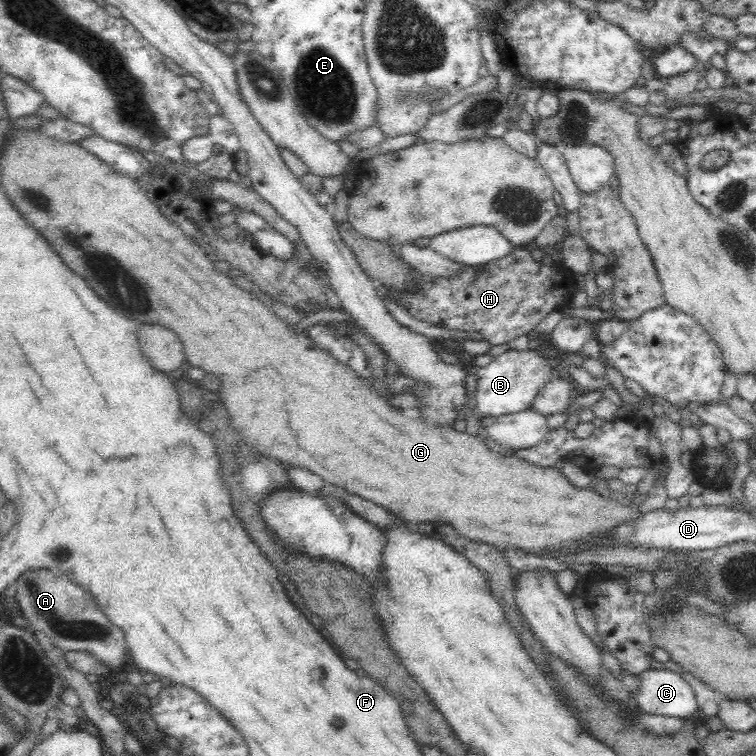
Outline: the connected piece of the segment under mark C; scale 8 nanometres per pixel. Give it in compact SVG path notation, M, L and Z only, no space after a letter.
M646 669L639 677L638 692L630 693L644 713L682 719L700 713L694 689L680 674L668 669Z

